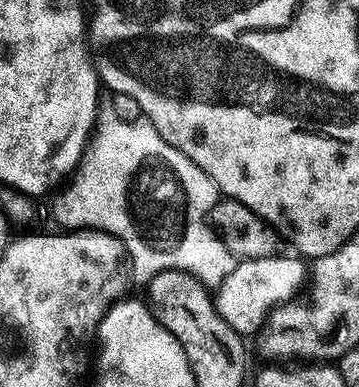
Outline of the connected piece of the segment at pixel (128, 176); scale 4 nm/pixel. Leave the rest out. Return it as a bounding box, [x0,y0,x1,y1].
[54,112,236,290]

